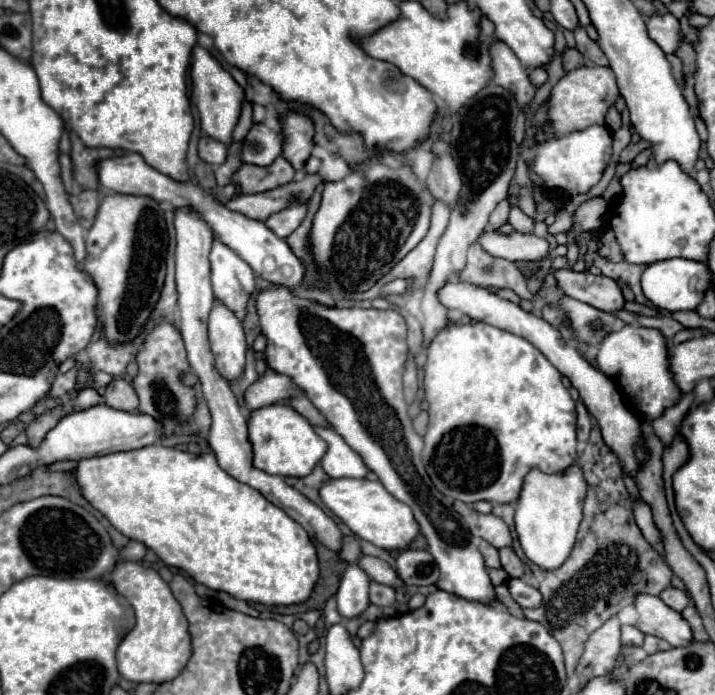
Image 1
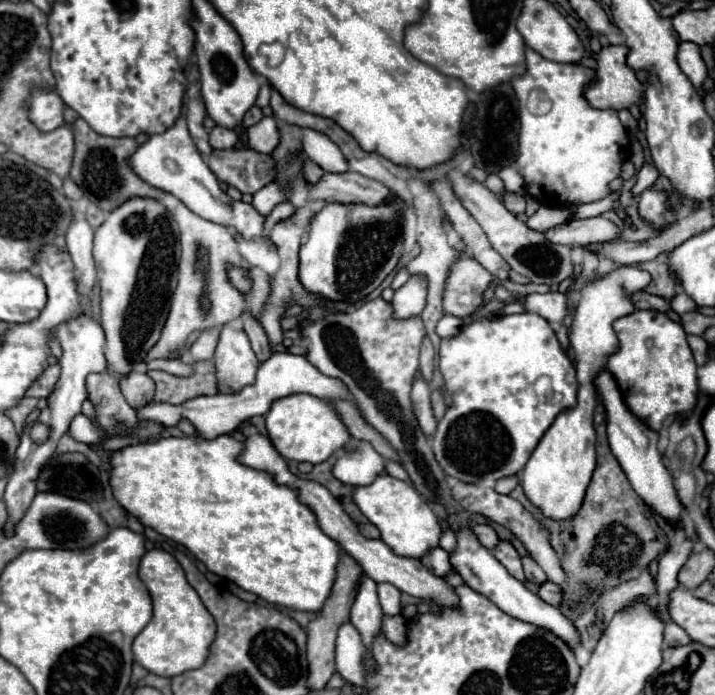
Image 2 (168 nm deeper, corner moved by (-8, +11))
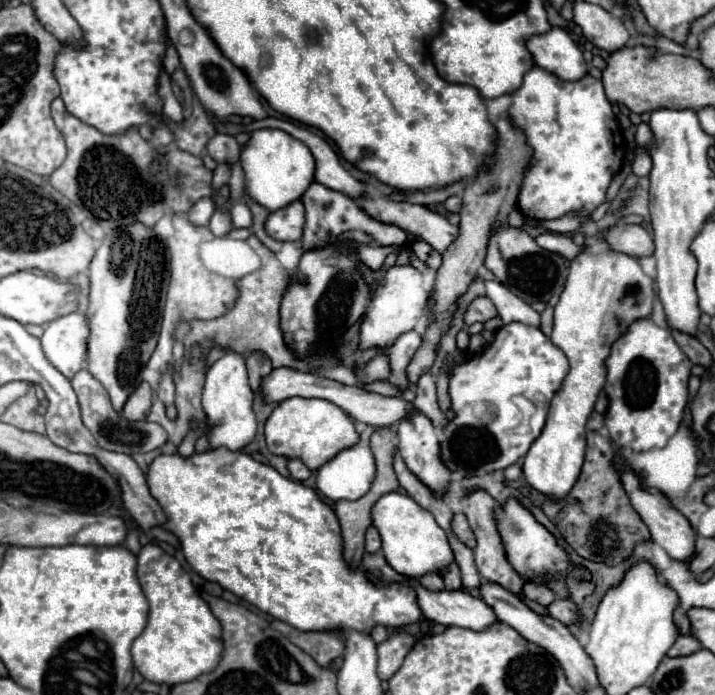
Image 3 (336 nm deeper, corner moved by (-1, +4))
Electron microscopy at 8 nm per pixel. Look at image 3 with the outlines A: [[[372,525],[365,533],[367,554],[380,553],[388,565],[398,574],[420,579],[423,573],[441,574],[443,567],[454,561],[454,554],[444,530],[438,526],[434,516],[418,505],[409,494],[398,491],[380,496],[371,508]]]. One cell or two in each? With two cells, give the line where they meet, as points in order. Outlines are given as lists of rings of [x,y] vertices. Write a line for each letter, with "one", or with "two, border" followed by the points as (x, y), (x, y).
A: two, border (372, 525), (379, 534), (381, 542), (380, 552)

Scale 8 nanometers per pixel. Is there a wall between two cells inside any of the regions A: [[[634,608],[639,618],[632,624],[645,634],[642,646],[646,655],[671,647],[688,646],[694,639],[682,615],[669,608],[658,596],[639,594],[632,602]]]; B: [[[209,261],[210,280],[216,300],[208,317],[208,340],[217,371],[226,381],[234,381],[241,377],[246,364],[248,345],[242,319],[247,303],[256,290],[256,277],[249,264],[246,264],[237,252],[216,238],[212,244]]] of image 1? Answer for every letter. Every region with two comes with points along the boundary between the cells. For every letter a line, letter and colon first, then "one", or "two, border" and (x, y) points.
A: two, border (645, 635), (650, 634), (660, 637), (671, 646)
B: two, border (216, 299), (219, 299), (241, 319)

